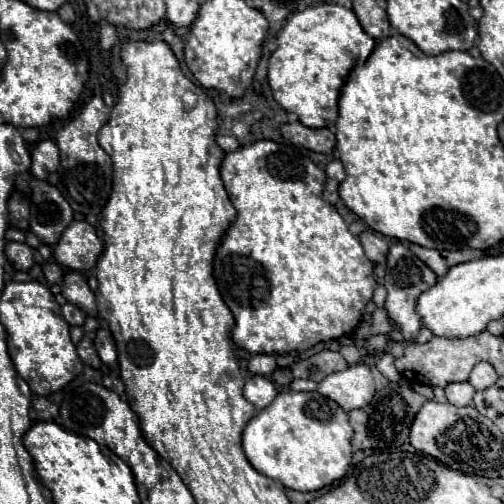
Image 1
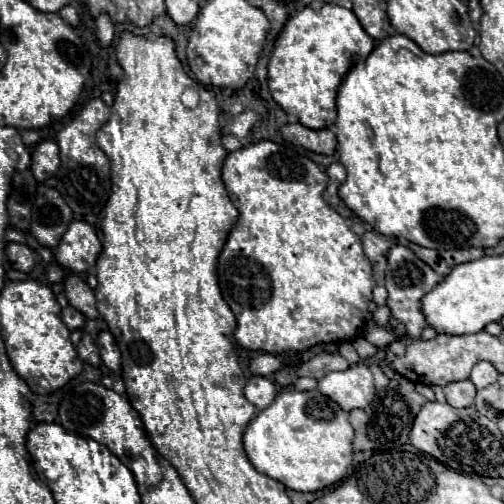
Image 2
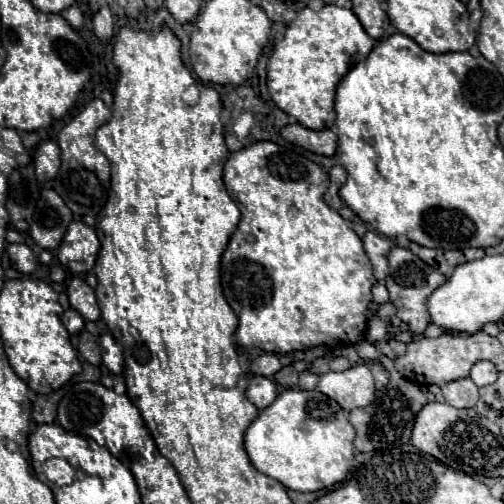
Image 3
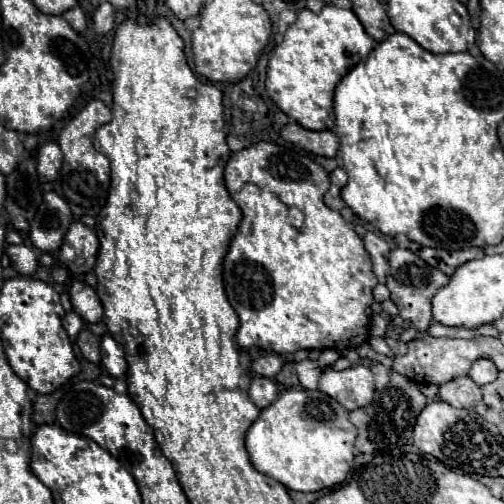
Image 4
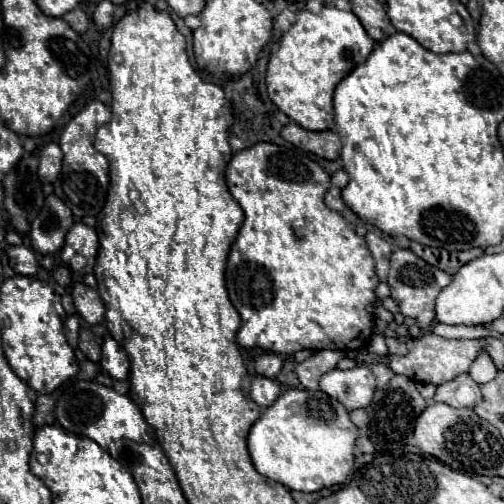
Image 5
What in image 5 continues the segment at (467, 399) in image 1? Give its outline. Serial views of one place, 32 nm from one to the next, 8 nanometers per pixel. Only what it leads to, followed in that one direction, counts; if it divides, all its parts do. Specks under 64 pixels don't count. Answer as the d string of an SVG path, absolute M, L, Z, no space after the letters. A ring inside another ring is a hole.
M462 374L446 384L440 384L434 400L450 404L454 408L474 408L482 400L482 396L478 384L468 374Z

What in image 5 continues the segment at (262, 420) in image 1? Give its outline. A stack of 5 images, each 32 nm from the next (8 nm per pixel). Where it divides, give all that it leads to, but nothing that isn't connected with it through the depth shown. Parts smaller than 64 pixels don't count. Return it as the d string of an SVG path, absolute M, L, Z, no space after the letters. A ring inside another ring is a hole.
M290 388L284 394L276 398L276 402L262 410L260 418L254 422L254 426L248 432L248 452L252 456L254 468L280 484L284 484L288 490L300 490L300 492L318 492L322 488L338 486L342 484L352 466L354 466L354 442L358 438L358 428L350 422L348 410L322 390L298 390Z

